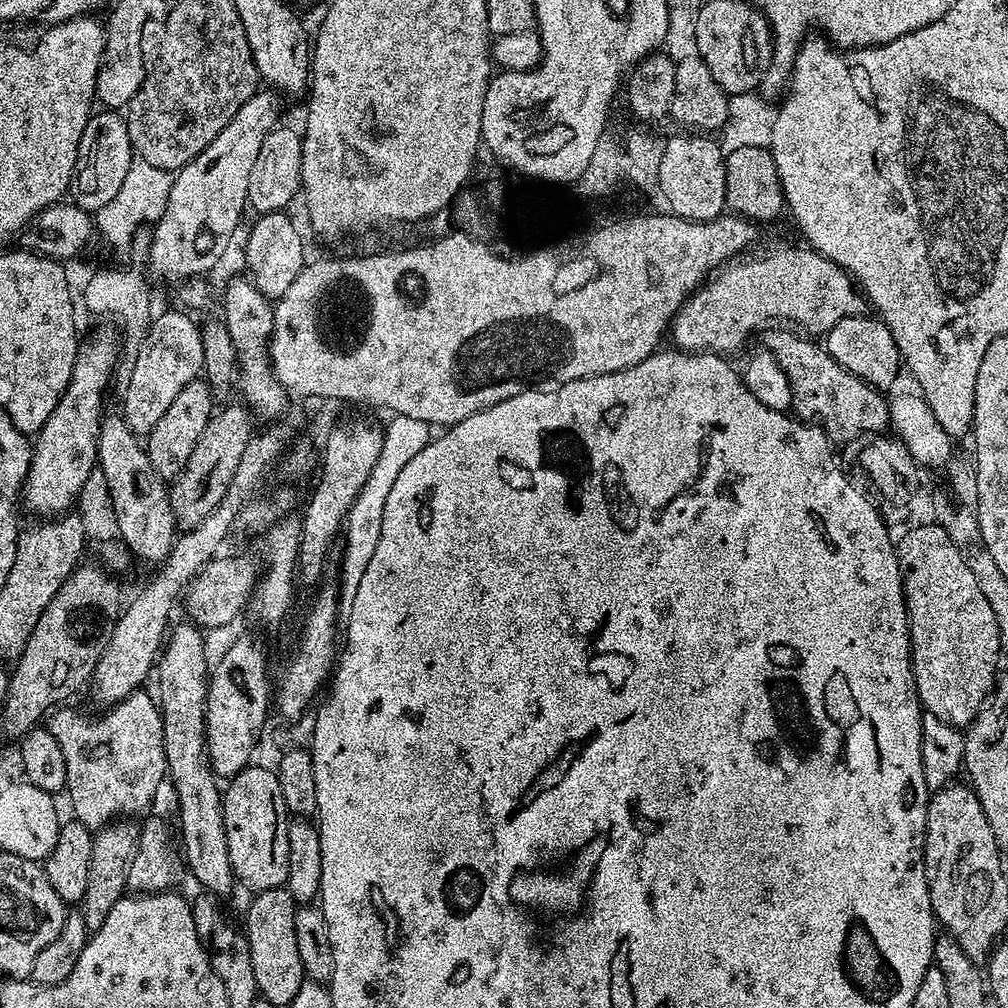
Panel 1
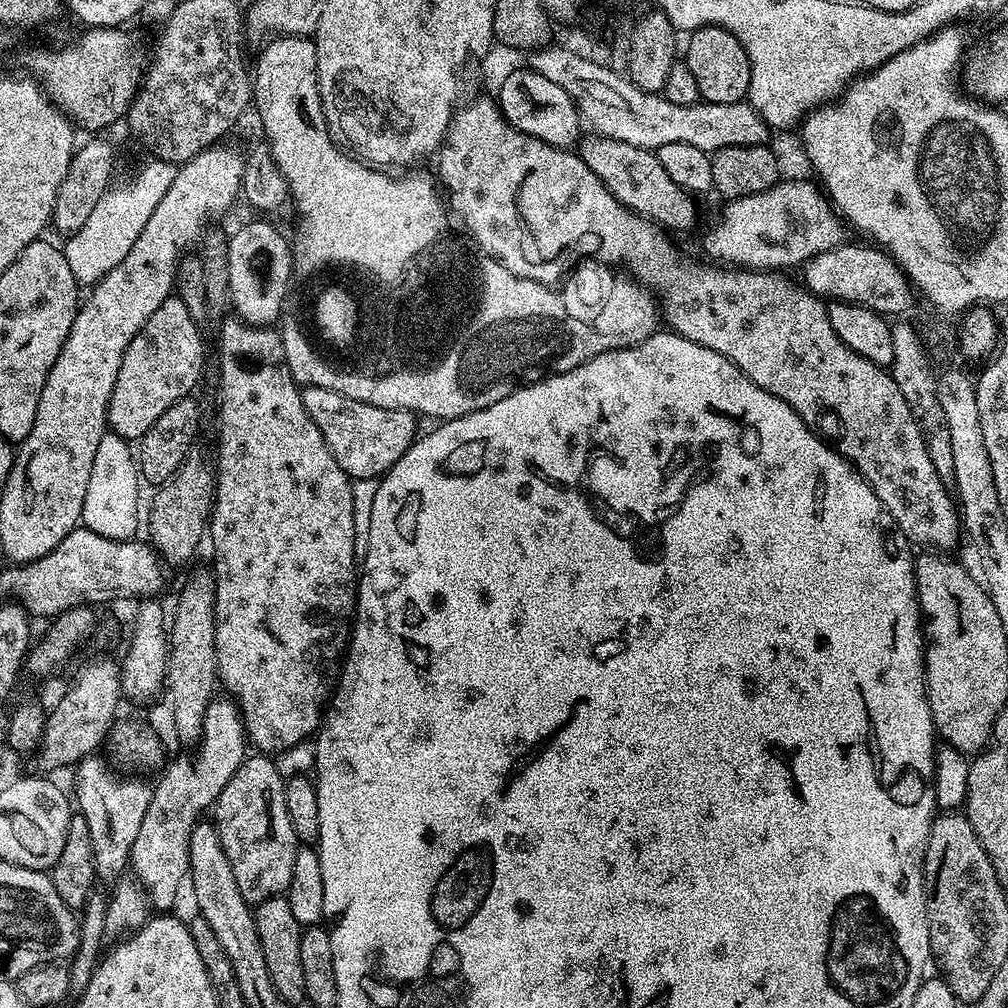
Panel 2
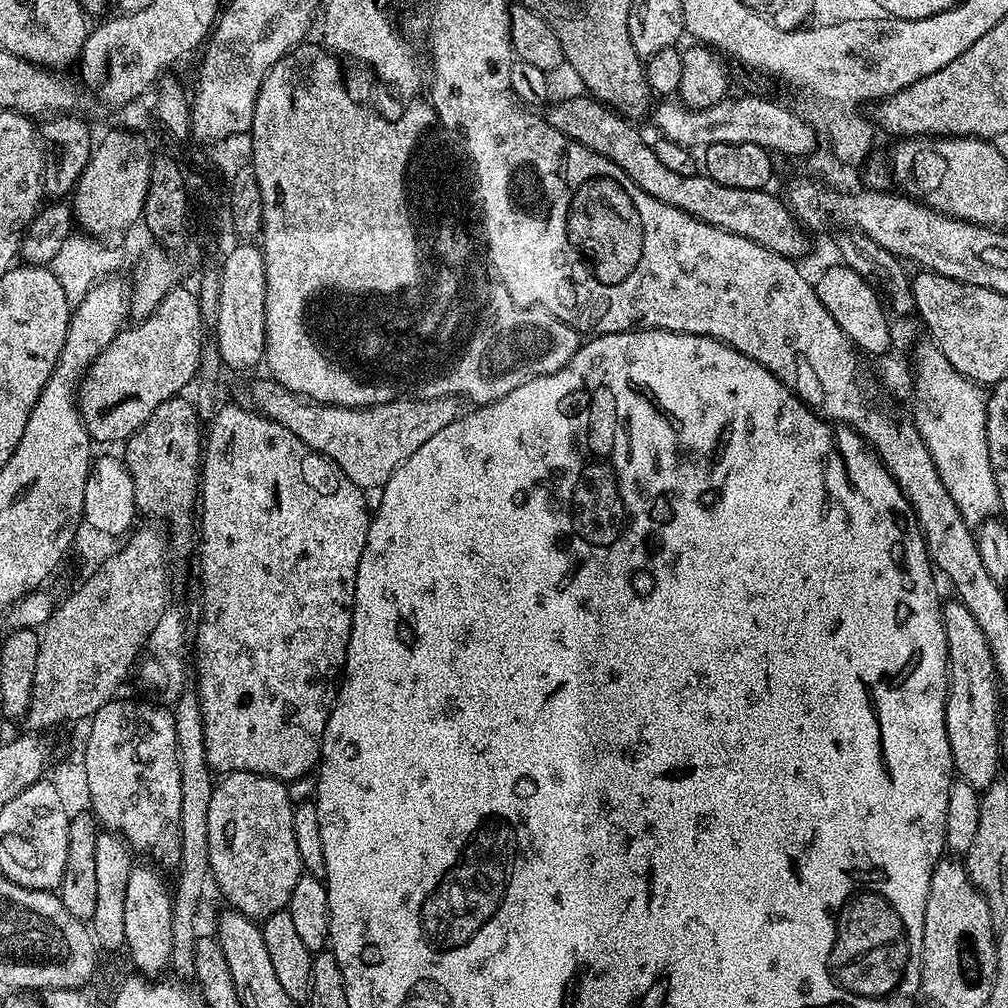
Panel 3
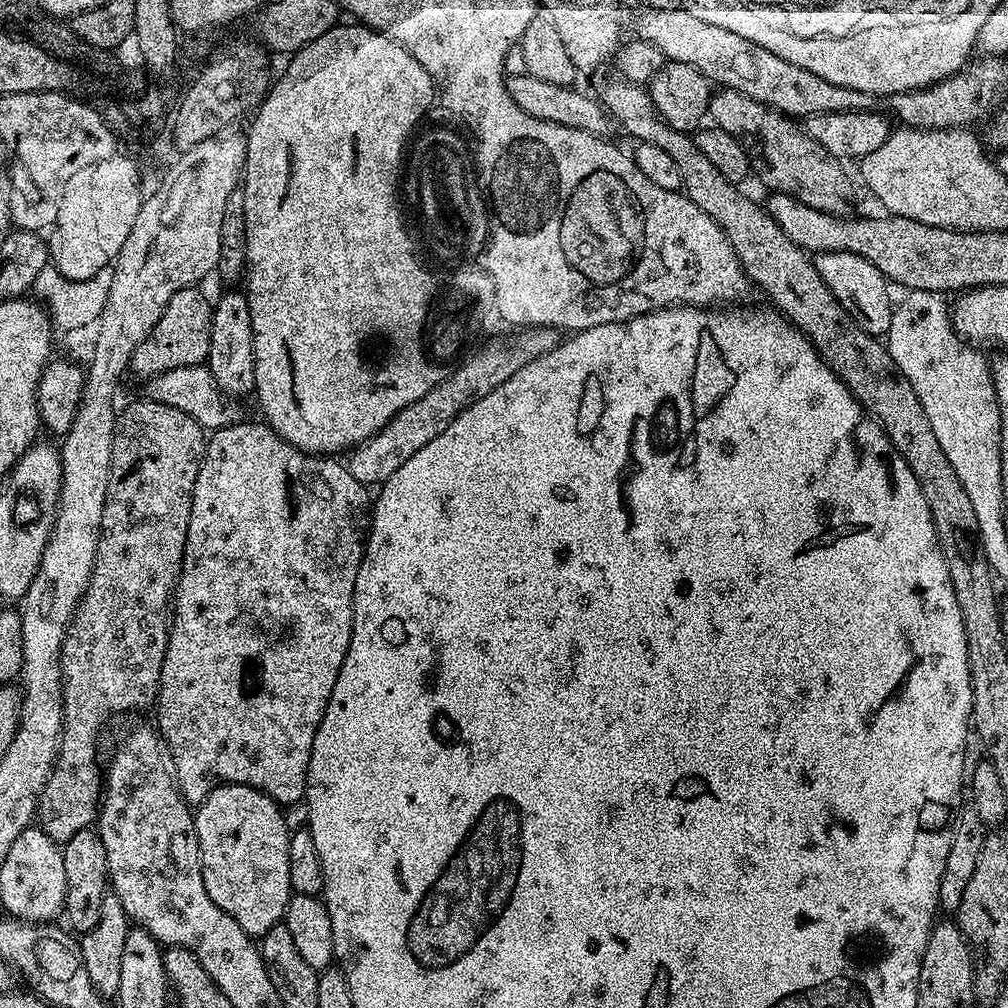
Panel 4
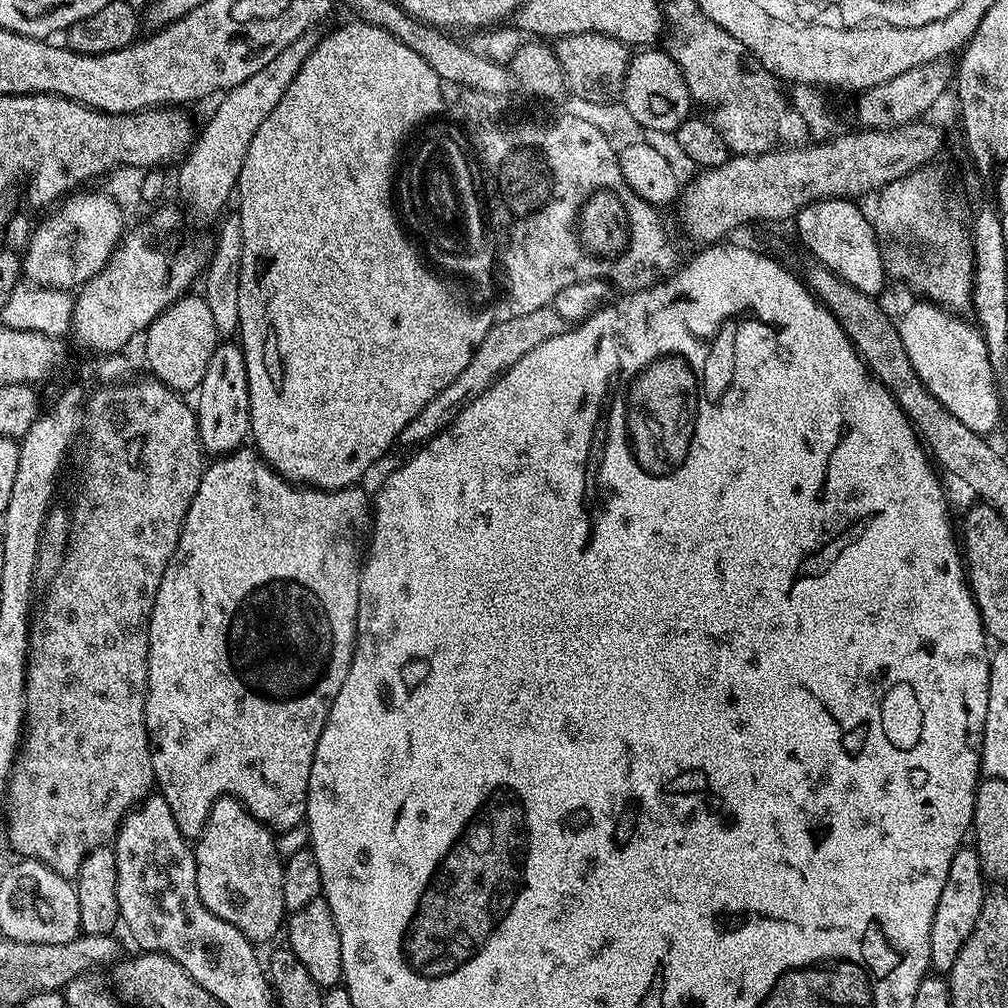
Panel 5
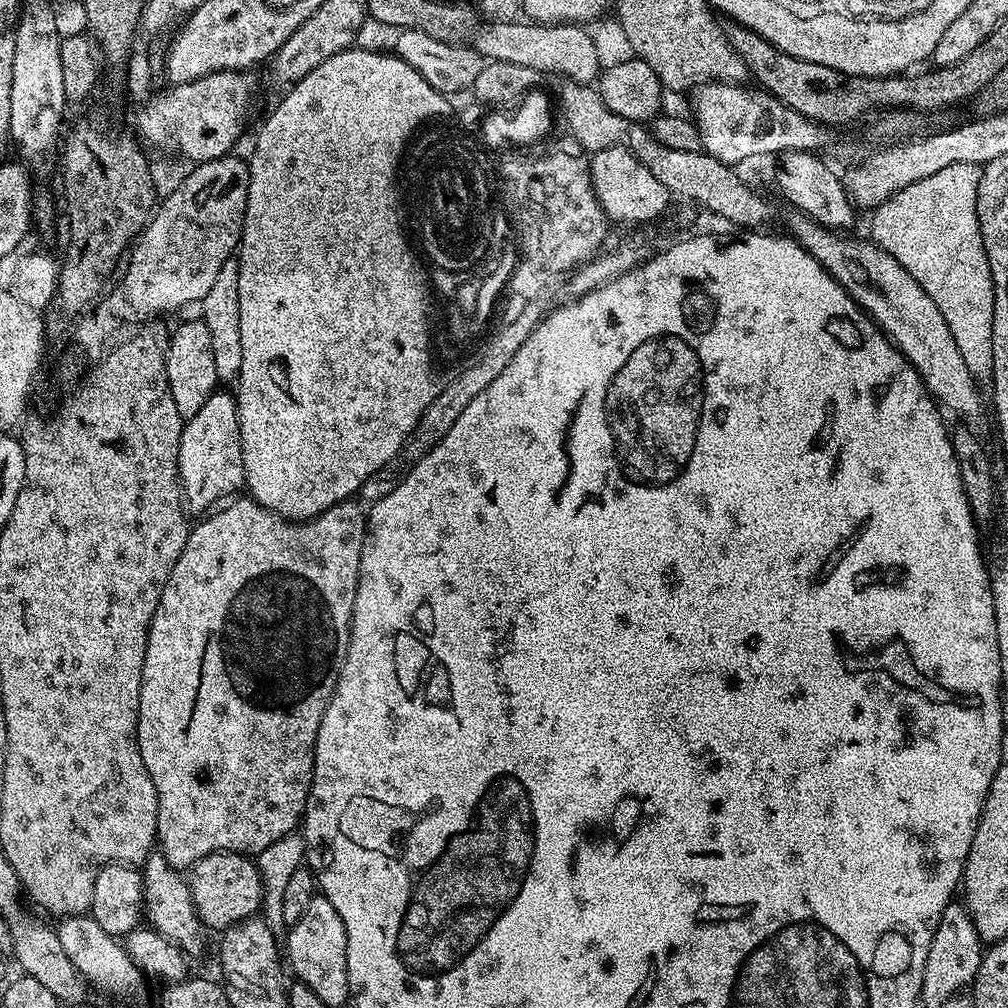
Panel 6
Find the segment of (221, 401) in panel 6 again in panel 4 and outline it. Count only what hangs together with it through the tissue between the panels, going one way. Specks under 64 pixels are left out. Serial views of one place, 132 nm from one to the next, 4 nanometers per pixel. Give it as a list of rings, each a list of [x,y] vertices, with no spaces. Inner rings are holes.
[[[243,291],[228,292],[220,301],[212,304],[212,325],[210,326],[210,350],[207,366],[214,374],[214,382],[233,398],[251,397],[256,390],[256,367],[254,366],[254,334],[250,322],[250,306]]]

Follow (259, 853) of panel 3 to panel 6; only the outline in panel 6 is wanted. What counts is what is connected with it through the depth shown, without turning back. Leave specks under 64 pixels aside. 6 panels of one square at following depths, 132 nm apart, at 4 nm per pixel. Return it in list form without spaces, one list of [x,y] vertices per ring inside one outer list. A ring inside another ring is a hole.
[[[211,852],[206,858],[202,858],[190,869],[188,889],[194,902],[196,917],[204,923],[205,929],[223,933],[224,929],[232,928],[235,924],[241,924],[249,920],[251,916],[261,911],[263,902],[263,884],[257,868],[257,861],[251,855],[243,852]]]

